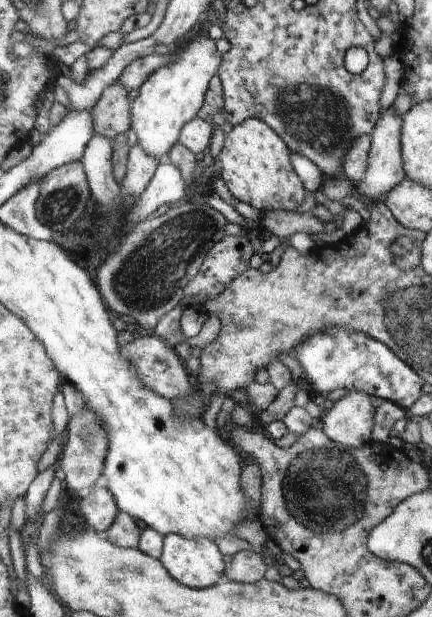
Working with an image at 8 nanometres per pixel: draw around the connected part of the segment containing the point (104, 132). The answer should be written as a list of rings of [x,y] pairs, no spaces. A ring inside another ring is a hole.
[[[118,80],[109,82],[90,114],[95,135],[111,140],[127,133],[133,115],[127,94],[128,90],[121,86]]]

